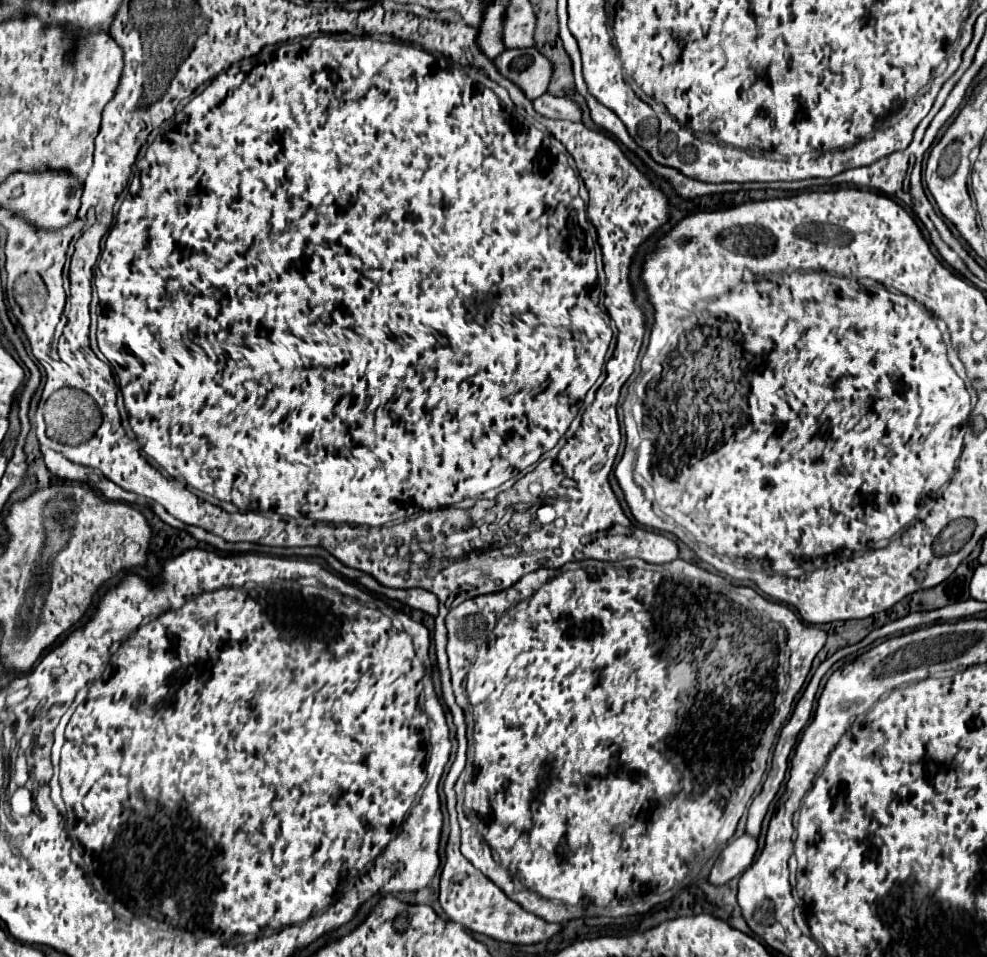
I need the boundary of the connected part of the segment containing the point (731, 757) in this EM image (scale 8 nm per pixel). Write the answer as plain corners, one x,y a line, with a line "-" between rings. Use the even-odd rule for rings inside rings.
627,559
627,561
617,561
617,563
579,561
579,563
565,565
561,571
539,569
531,575
525,575
523,579
519,579
519,583
515,583
513,587
505,591
491,593
491,595
479,595
451,609
445,619
449,669
453,671
453,681
459,681
455,679
455,675
463,675
461,681
465,681
467,677
465,693
473,707
473,715
469,710
463,710
467,725
466,755
474,755
475,743
475,757
473,757
475,777
465,784
464,789
459,784
462,783
461,780
457,780
454,786
459,827
463,823
461,853
487,879
491,879
509,899
513,899
525,911
549,923
563,923
563,921
571,921
571,919
585,917
585,915
605,915
605,913
609,917
644,915
657,903
663,901
661,895
665,891
671,899
673,887
687,877
689,869
701,867
715,853
719,845
723,845
734,835
743,815
742,811
735,811
735,807
737,803
745,799
745,793
749,791
749,787
753,795
759,783
763,781
769,751
787,715
791,713
791,703
795,695
799,693
799,689
803,687
815,655
825,645
825,639
827,639
825,631
803,623
793,611
793,607
791,609
785,609
785,607
787,605
767,601
765,597
761,597
749,587
735,587
719,575
715,575
715,591
711,591
711,573
683,559
675,559
667,565
649,565
639,559
-
785,641
787,641
787,651
789,651
789,667
787,667
787,655
783,651
-
667,691
679,691
679,695
671,699

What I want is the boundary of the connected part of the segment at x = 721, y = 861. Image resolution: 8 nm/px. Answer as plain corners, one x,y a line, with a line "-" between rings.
747,833
735,839
733,843
729,843
715,861
709,875
709,883
719,887
729,883
733,877
741,875
753,863
755,851
757,851
757,841
751,839

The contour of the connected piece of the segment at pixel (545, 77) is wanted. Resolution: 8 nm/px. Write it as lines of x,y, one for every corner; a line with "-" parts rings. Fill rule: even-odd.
535,47
507,49
493,63
503,77
511,79
525,93
527,99
533,101
547,91
553,67

